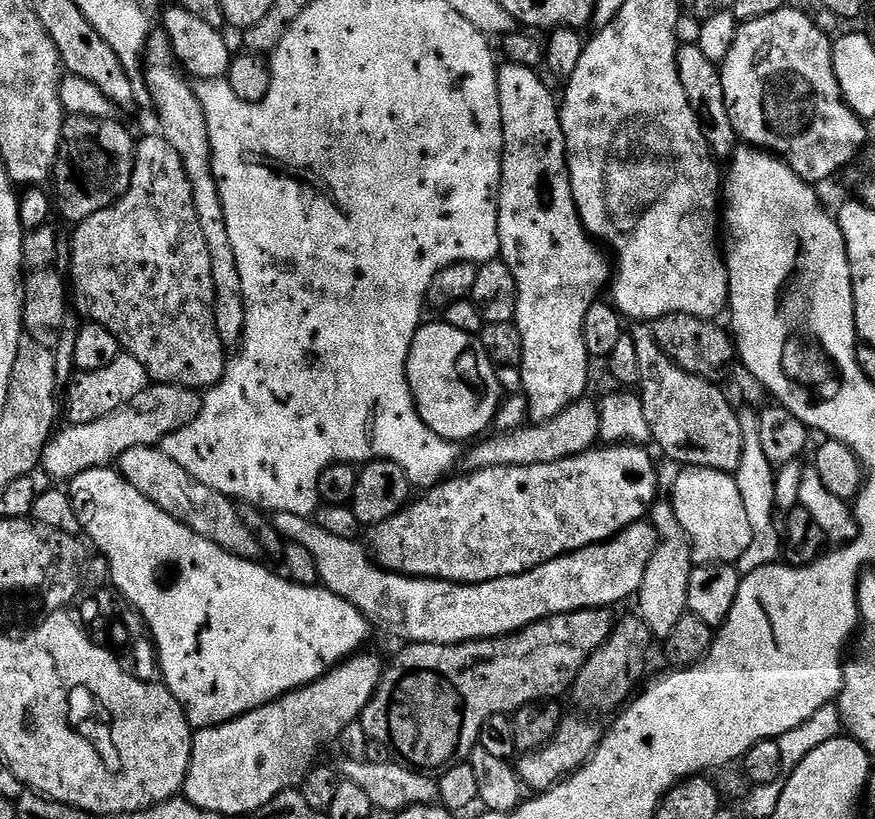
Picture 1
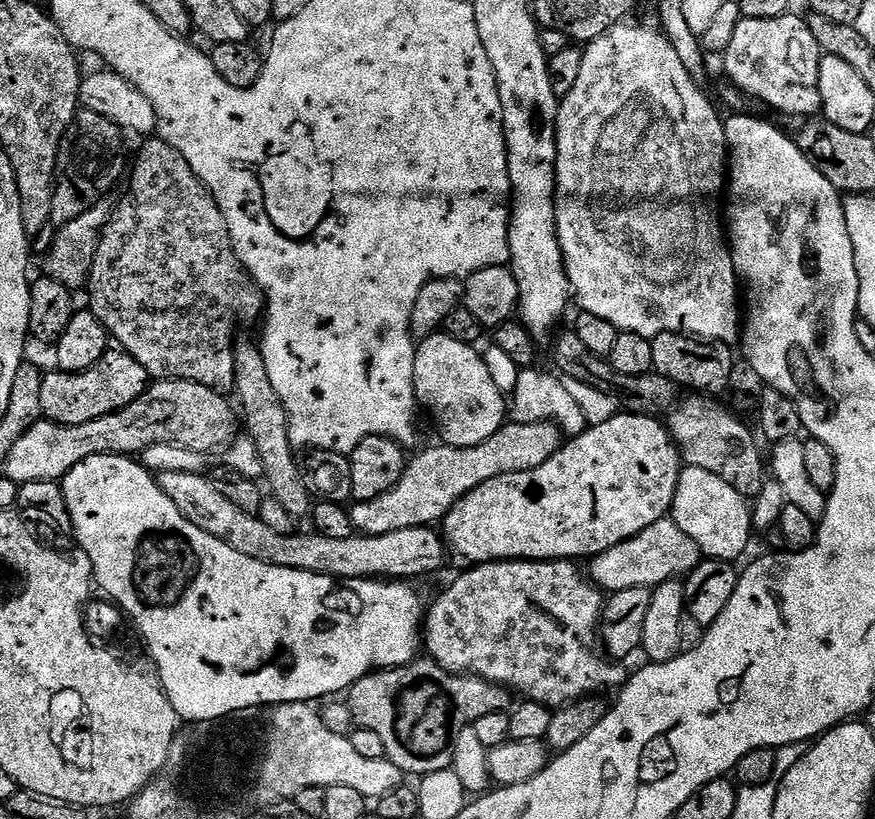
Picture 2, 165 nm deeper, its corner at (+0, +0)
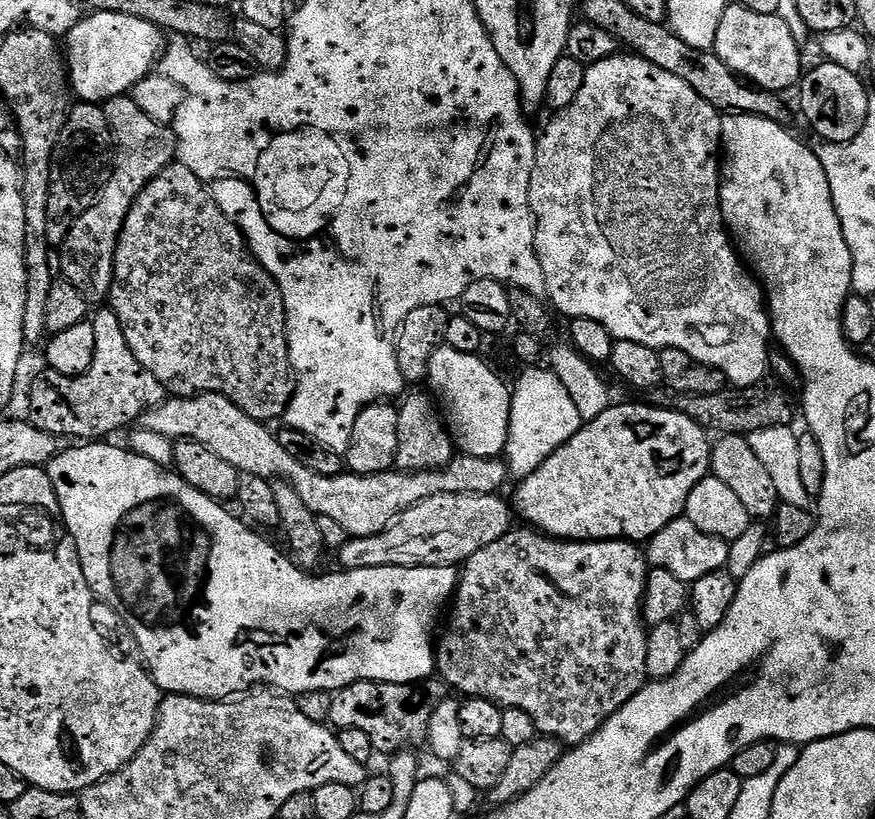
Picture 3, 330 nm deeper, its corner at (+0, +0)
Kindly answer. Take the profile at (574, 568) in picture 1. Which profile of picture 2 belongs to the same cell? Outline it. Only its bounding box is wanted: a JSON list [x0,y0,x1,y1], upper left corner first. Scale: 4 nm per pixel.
[590,518,701,594]

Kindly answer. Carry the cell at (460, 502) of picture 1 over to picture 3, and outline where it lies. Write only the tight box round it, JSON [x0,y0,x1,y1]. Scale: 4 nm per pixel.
[514,403,713,542]

